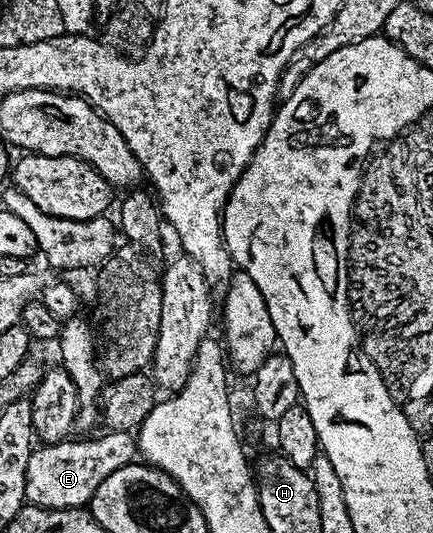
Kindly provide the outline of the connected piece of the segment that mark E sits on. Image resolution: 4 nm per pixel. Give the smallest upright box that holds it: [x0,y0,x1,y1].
[26,431,136,508]

